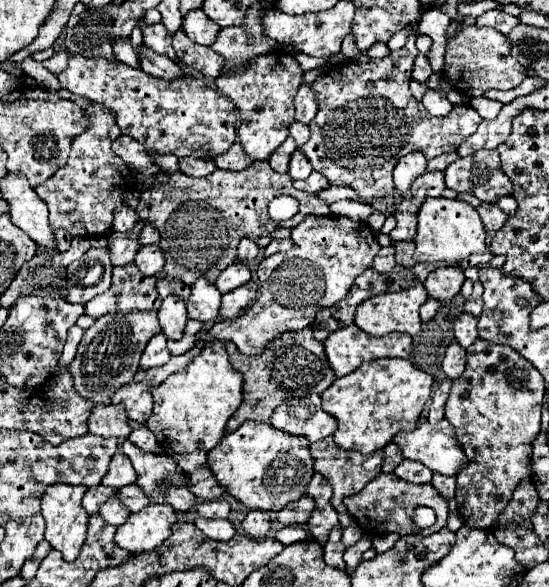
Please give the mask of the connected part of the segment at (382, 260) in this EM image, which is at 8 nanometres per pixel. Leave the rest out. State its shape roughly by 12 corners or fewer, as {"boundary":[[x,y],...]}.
{"boundary":[[394,246],[382,248],[372,268],[386,274],[396,266]]}

